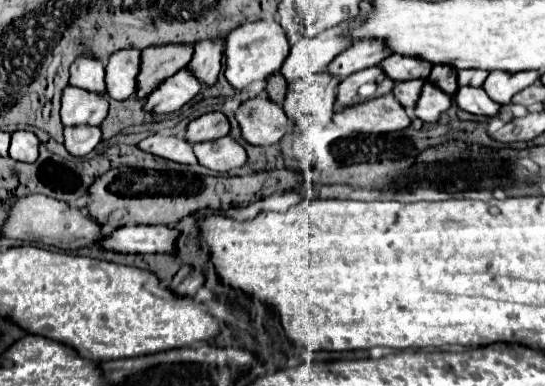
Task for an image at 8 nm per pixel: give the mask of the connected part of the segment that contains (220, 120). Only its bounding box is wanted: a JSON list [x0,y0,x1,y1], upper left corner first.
[185,113,229,145]

